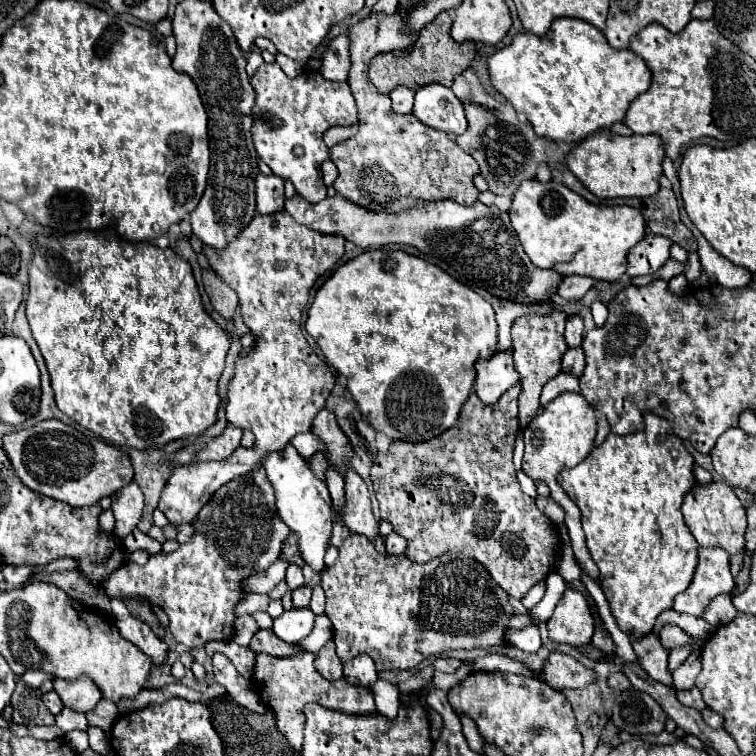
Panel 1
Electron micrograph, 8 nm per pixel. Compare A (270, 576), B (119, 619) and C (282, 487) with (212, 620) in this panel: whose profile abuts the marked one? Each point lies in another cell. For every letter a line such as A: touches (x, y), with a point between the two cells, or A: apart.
A: touches (254, 572)
B: touches (119, 599)
C: touches (274, 499)

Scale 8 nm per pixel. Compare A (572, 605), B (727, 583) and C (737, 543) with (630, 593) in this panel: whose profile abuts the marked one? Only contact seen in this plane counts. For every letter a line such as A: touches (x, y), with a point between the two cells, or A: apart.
A: apart
B: touches (691, 580)
C: touches (685, 518)

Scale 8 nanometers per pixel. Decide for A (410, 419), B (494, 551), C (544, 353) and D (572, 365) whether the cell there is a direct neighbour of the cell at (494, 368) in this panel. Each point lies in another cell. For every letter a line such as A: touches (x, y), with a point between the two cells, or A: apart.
A: touches (475, 368)
B: touches (496, 401)
C: touches (514, 367)
D: apart

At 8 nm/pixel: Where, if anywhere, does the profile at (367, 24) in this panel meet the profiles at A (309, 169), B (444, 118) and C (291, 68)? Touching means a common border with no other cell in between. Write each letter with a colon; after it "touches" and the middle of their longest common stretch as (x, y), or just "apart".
A: touches (354, 100)
B: touches (432, 127)
C: apart

